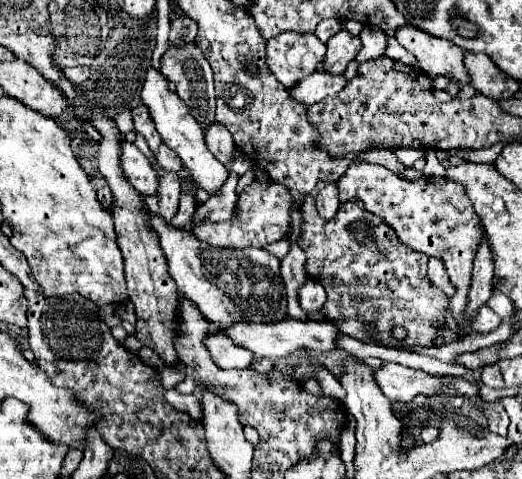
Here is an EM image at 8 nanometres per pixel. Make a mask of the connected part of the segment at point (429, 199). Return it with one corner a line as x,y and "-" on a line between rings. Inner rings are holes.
353,161
345,175
337,181
337,185
341,203
355,197
361,199
367,211
383,217
391,227
395,227
401,243
423,251
429,257
441,257
445,261
445,269
455,287
455,295
449,299
449,311
467,333
487,333
499,327
499,315
487,305
479,307
475,319
465,319
465,309
469,305
467,293
471,289
473,257
483,231
479,215
473,211
473,205
459,183
445,177
419,177
415,181
407,181
383,165

